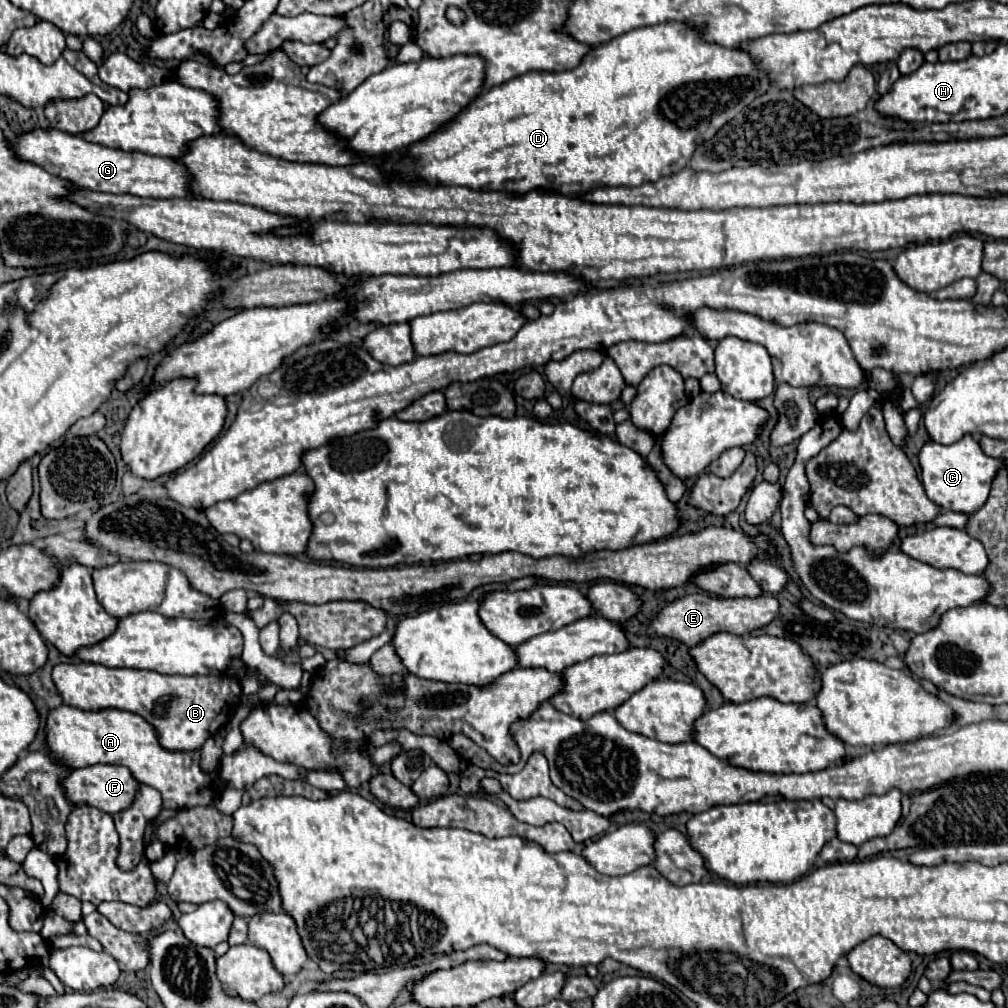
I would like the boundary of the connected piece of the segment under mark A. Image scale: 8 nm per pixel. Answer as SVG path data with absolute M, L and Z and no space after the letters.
M61 706L51 710L49 720L47 720L47 744L49 750L55 758L63 760L69 766L85 768L85 766L95 766L95 764L119 764L127 766L133 776L151 786L157 788L163 796L163 806L169 810L181 810L181 808L191 808L191 806L209 806L215 804L219 794L223 792L225 784L223 778L219 778L219 770L203 770L201 768L201 750L165 750L159 744L159 734L155 726L151 726L143 716L133 714L133 712L121 712L121 710L101 710L101 712L83 712L73 706Z

